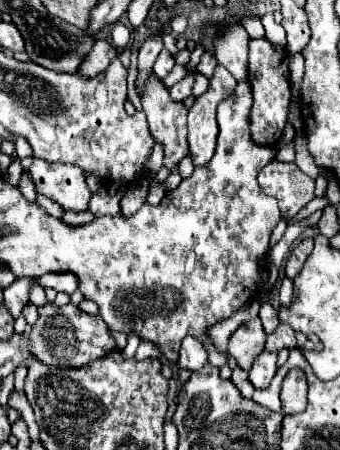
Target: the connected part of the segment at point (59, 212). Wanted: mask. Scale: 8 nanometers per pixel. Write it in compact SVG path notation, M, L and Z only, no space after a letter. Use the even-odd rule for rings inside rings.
M38 194L36 204L42 206L42 208L44 208L50 216L54 216L54 218L62 218L62 216L64 216L64 208L62 208L58 202L54 202L54 200L46 198L46 196L40 196L40 194Z

